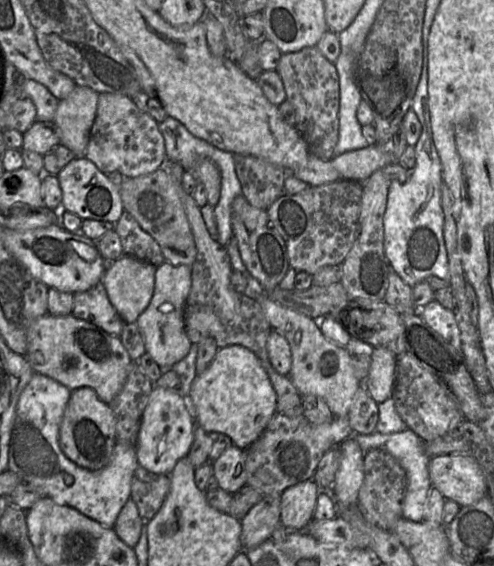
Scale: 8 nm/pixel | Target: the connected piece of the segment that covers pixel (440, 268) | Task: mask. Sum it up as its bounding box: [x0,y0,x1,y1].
[383,53,450,288]

